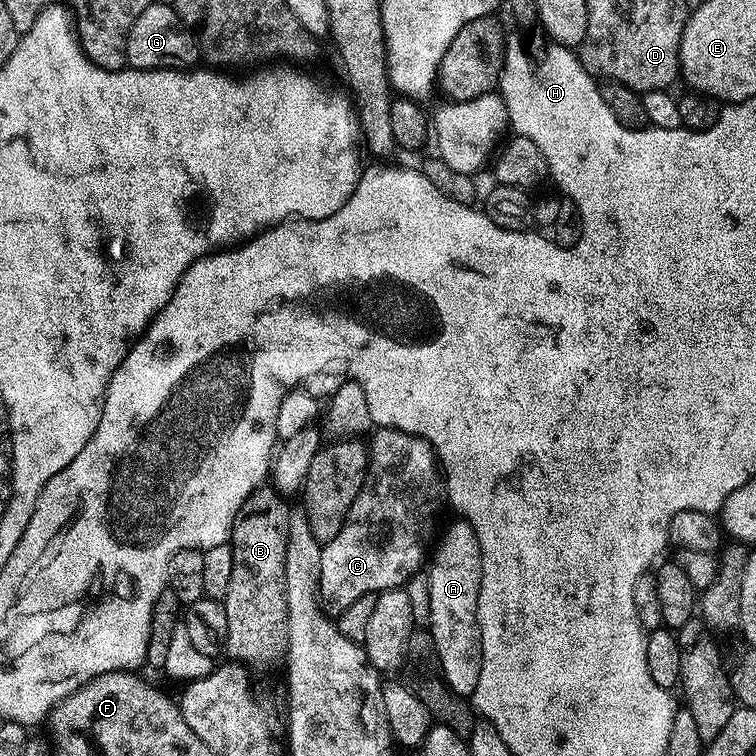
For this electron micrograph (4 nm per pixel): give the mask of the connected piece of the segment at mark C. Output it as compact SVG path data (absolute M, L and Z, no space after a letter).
M382 428L378 438L367 441L368 479L358 498L354 498L342 530L338 530L332 541L322 547L320 602L329 613L341 614L364 594L379 594L407 585L409 578L421 571L429 551L428 539L432 536L436 515L446 504L446 485L436 451L429 443L425 448L418 448L420 443L418 436L402 430L398 430L398 434L390 434L390 428Z

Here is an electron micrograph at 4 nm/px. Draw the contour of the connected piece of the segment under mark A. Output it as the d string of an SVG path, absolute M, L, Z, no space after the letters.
M456 518L445 530L434 552L435 548L426 568L430 582L430 622L426 628L434 638L446 682L459 696L468 698L478 686L478 674L482 670L482 638L478 626L482 554L474 530L463 518Z

